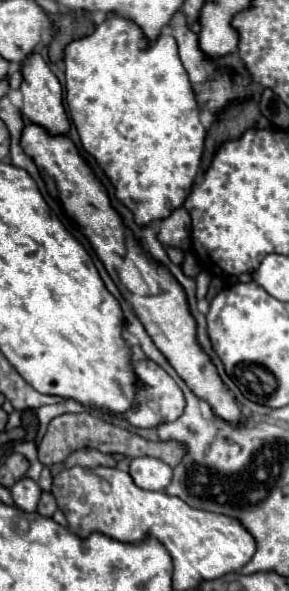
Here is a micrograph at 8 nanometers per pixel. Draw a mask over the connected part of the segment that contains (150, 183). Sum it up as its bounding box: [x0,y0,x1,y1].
[64,16,206,226]

